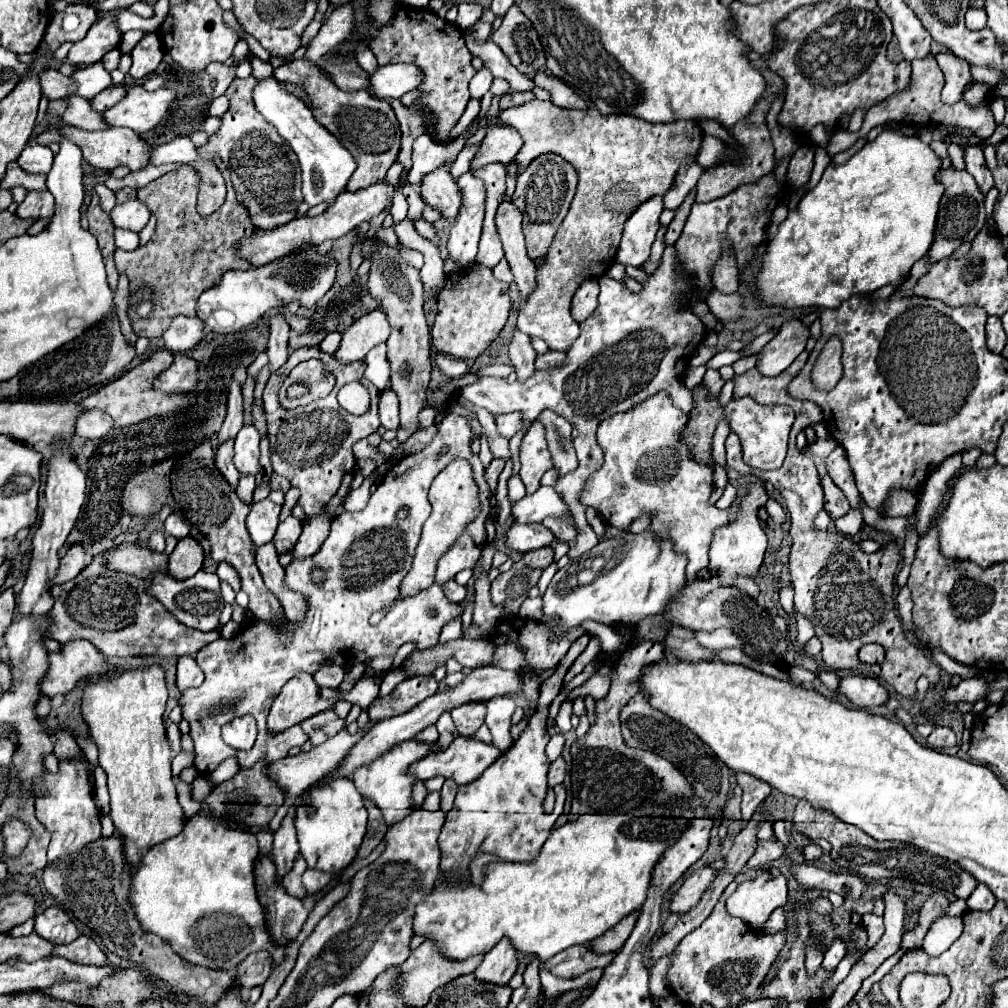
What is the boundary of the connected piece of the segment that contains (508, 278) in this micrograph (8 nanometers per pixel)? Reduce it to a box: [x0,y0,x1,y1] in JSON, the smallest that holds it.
[494,258,514,282]

